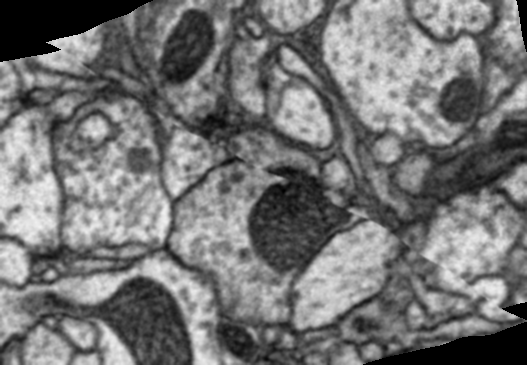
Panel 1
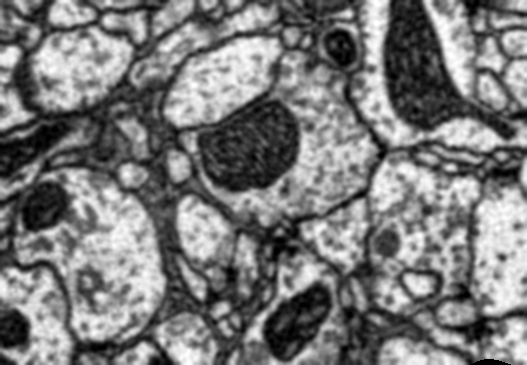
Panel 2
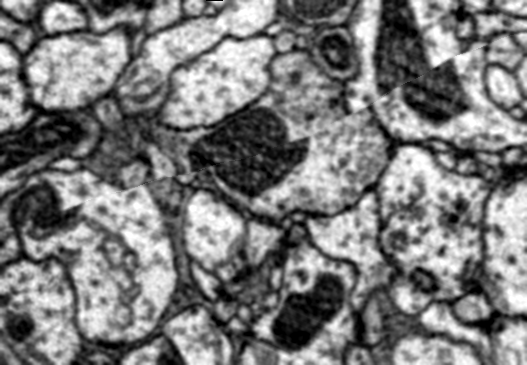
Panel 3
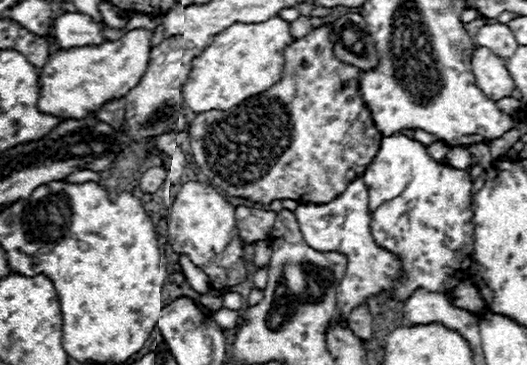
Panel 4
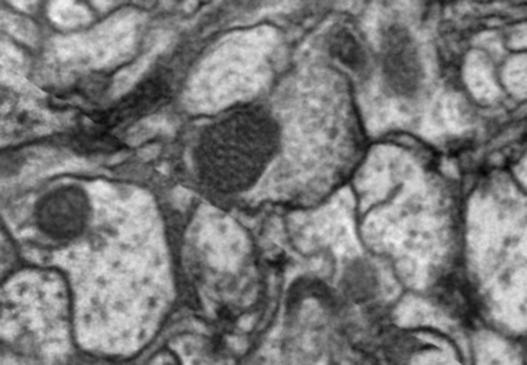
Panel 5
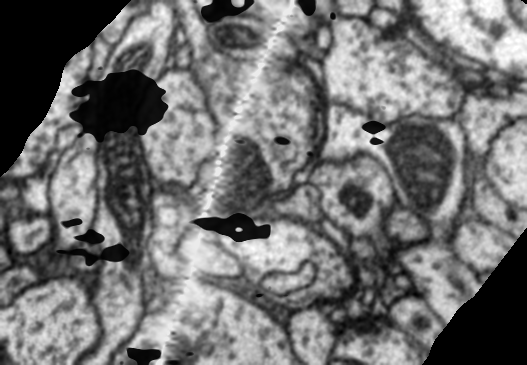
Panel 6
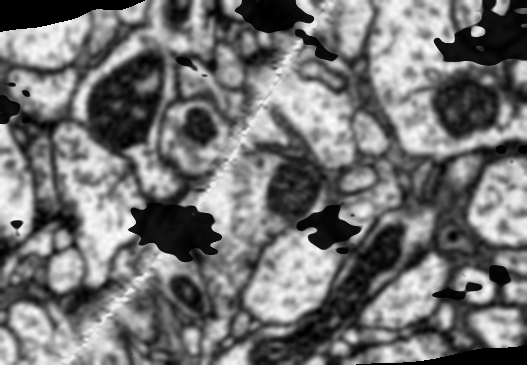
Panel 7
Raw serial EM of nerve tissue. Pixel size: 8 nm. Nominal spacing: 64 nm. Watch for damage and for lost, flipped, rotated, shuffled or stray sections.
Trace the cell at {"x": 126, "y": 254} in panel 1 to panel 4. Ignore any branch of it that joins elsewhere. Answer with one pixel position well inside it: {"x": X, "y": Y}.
{"x": 439, "y": 151}

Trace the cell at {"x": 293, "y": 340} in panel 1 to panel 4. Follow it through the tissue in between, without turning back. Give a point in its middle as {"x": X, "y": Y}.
{"x": 301, "y": 29}

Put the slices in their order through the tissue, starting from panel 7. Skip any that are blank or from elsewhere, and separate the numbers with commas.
7, 6, 5, 4, 3, 2, 1

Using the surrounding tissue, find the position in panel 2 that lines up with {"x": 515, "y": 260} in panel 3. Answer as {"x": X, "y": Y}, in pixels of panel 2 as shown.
{"x": 504, "y": 264}

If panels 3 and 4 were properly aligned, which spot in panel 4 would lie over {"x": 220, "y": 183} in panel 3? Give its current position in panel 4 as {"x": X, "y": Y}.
{"x": 209, "y": 174}

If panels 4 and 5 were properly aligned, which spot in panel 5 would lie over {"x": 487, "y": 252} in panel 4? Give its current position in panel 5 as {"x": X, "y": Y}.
{"x": 475, "y": 257}

